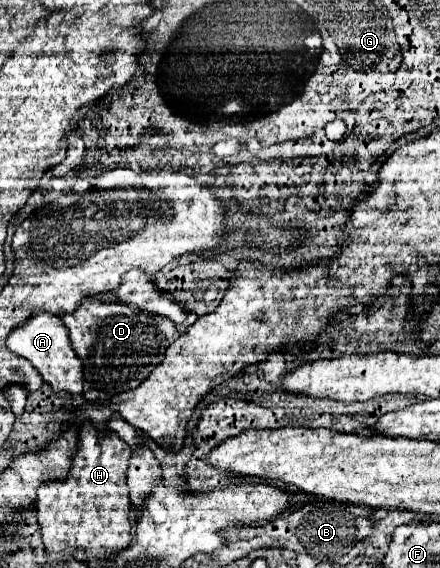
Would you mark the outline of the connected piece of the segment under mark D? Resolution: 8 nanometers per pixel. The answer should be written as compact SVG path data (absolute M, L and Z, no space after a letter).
M85 297L73 313L63 313L61 319L69 329L73 351L83 361L85 381L107 395L135 389L163 361L165 349L175 341L171 339L165 347L161 347L157 337L163 337L161 333L167 335L167 329L177 329L177 325L165 317L123 303L103 303L93 297Z

